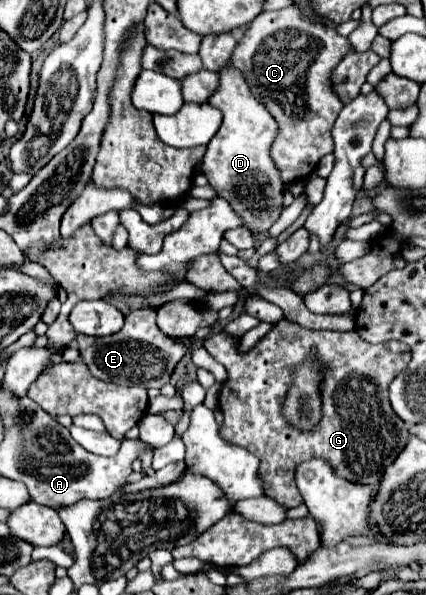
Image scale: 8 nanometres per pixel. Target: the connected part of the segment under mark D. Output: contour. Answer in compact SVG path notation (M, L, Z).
M230 61L218 71L218 79L218 89L208 97L208 105L220 109L224 113L224 121L208 143L202 159L202 173L216 189L218 197L230 201L232 209L242 213L246 219L246 229L252 233L266 231L282 213L284 185L278 181L278 171L270 161L270 143L276 137L278 125L266 107L256 101L248 89L248 83L244 81L244 75Z

